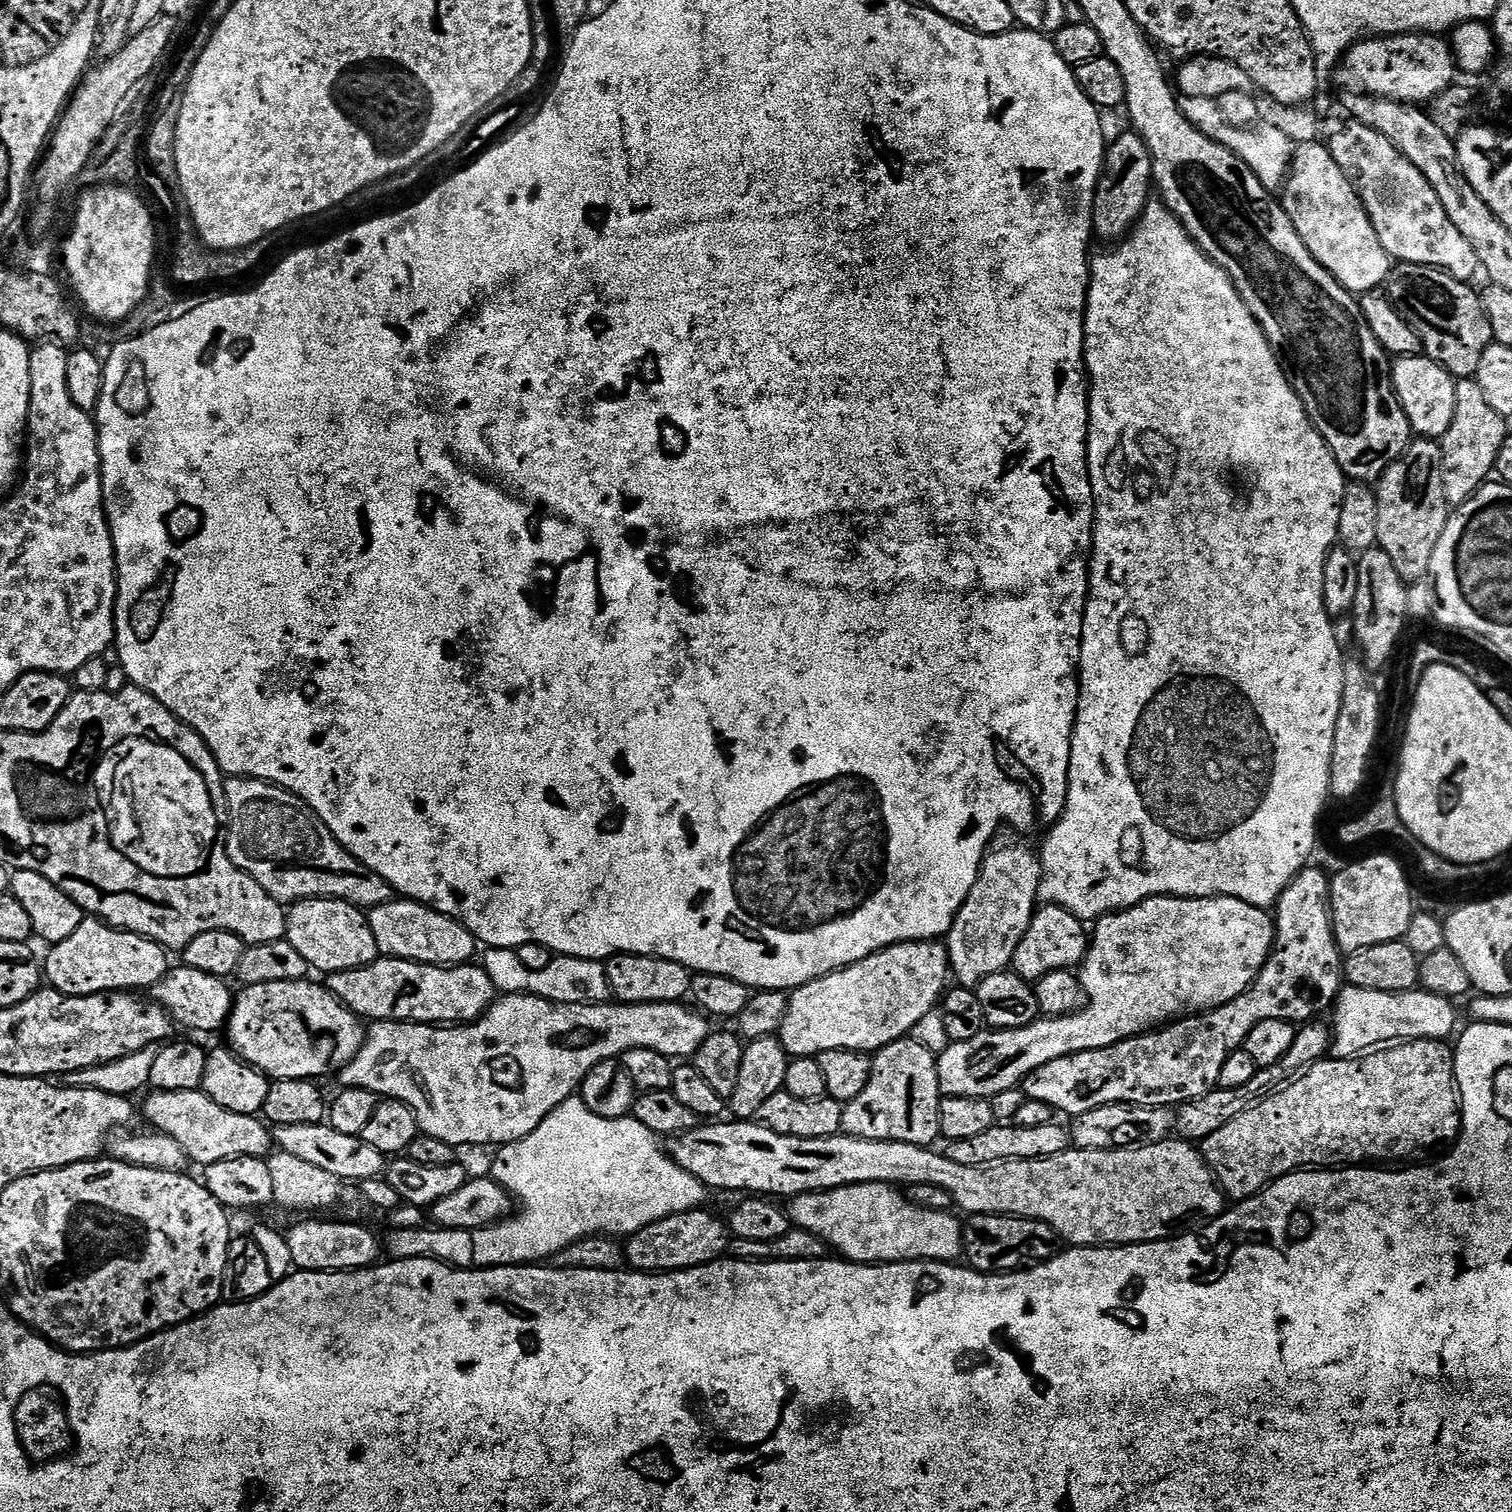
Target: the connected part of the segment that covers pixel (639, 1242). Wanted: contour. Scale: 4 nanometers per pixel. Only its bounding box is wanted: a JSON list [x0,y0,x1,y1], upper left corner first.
[623,1207,730,1272]

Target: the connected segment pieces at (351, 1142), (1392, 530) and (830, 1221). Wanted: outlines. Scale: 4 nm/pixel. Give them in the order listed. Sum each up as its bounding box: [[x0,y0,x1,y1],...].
[[274,1122,386,1182],[1374,438,1450,582],[786,1184,964,1264]]

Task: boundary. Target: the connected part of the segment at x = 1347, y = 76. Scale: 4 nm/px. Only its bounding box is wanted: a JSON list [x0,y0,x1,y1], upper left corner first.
[1340,34,1458,105]

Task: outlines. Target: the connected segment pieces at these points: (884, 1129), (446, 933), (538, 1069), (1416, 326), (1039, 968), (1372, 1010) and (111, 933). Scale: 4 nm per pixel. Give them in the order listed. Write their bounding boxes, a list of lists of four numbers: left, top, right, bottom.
[[842,1038,942,1146],[367,898,478,966],[338,994,710,1150],[1386,263,1494,378],[1011,904,1090,982],[1331,984,1456,1060],[42,918,169,996]]

